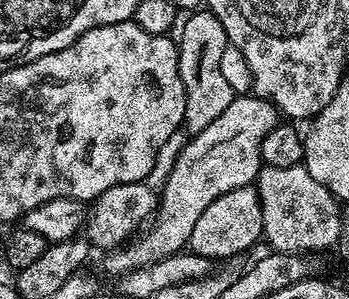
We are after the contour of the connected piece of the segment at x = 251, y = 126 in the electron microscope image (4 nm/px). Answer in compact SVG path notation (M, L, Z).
M253 94L235 95L228 110L224 110L216 122L208 122L204 130L193 133L190 141L186 140L181 145L175 166L161 188L160 207L155 211L152 223L137 238L107 251L103 255L106 256L102 260L103 270L111 278L117 278L133 268L148 266L183 251L189 245L192 229L196 227L200 214L204 214L204 210L208 210L220 194L253 185L258 179L262 158L260 142L264 142L268 130L279 122L278 109L268 101Z

